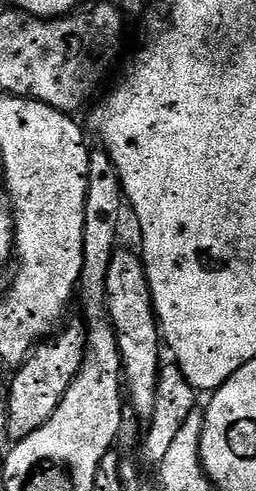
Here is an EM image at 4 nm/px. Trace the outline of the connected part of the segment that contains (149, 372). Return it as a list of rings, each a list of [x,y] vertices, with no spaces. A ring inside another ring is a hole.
[[[117,249],[110,260],[110,268],[106,271],[106,296],[108,317],[111,318],[112,327],[116,330],[120,349],[122,382],[126,387],[130,404],[135,408],[141,423],[148,424],[154,416],[155,396],[158,395],[159,374],[162,367],[162,359],[160,360],[162,335],[160,324],[156,321],[156,309],[152,303],[144,259],[137,251],[135,254],[132,250]]]

